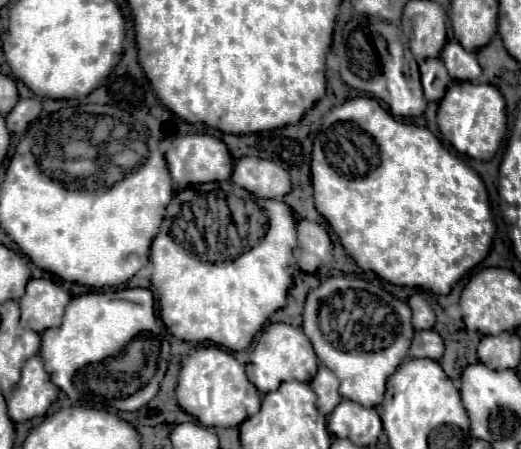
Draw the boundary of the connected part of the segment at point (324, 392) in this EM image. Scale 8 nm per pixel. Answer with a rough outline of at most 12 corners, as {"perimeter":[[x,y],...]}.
{"perimeter":[[326,366],[318,368],[310,386],[320,414],[330,414],[342,400],[340,382]]}

